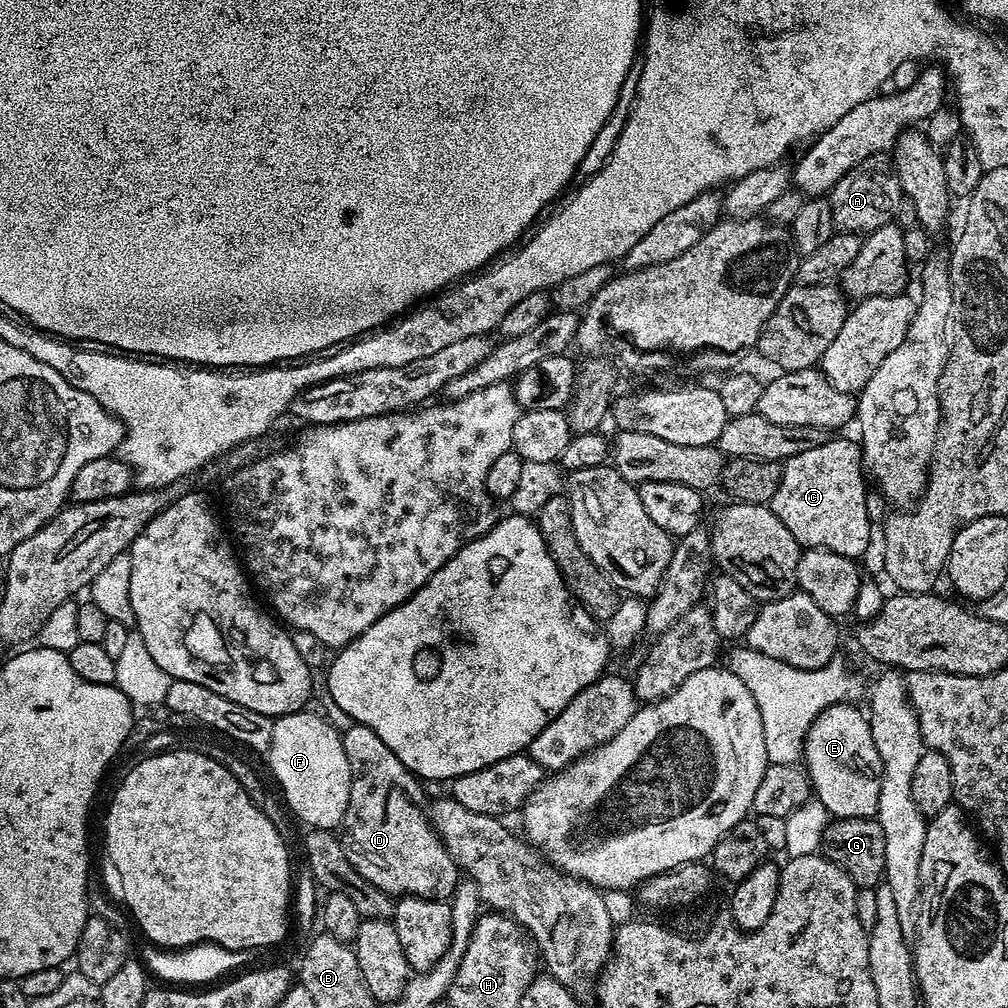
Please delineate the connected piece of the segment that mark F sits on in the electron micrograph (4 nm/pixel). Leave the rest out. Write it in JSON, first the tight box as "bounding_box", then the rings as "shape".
{"bounding_box":[266,711,352,830],"shape":[[[311,711],[295,712],[279,716],[273,721],[271,745],[266,753],[270,768],[282,788],[283,801],[287,809],[306,823],[311,829],[334,830],[344,821],[346,806],[349,804],[350,782],[352,771],[349,759],[342,746],[341,733],[337,732],[320,717],[310,714]]]}

